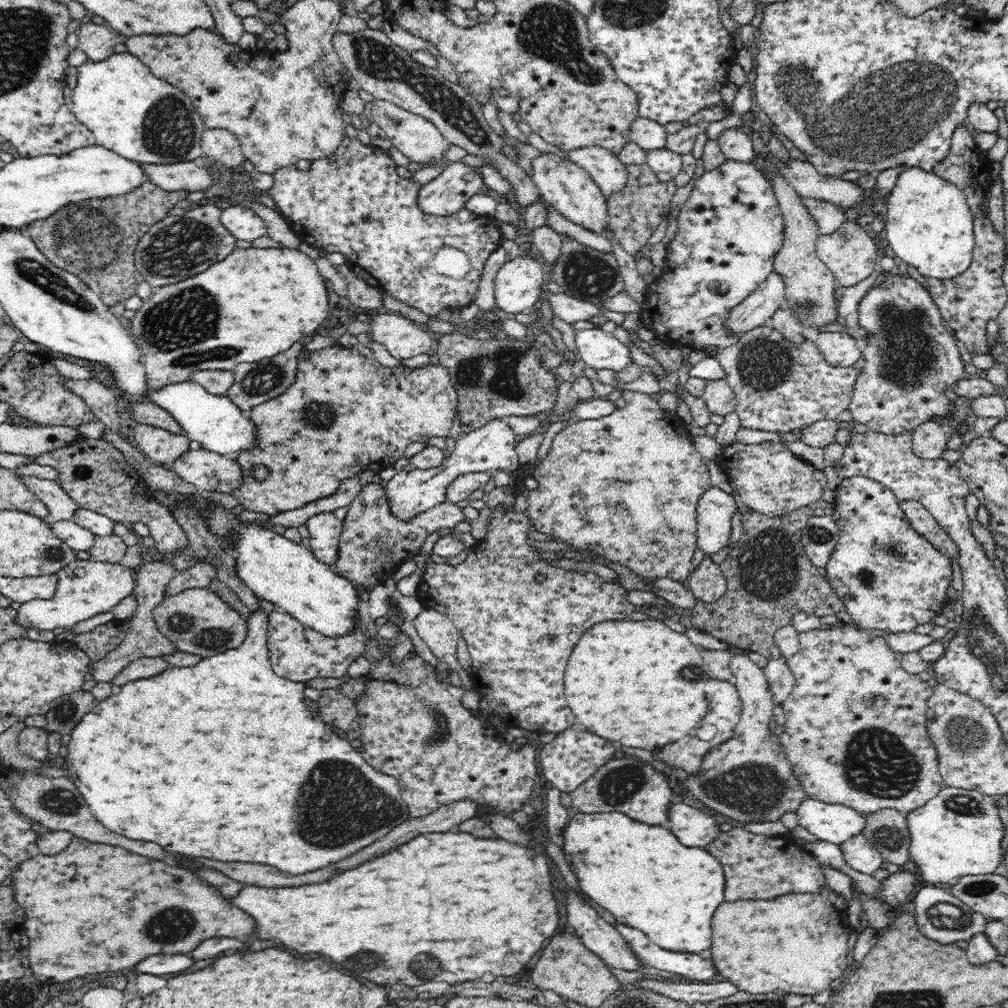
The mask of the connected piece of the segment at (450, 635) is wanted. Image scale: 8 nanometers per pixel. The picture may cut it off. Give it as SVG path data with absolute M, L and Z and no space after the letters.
M424 608L413 620L413 624L430 652L440 659L442 664L458 672L462 686L470 688L469 672L464 671L456 661L456 645L461 637L457 626L447 616Z

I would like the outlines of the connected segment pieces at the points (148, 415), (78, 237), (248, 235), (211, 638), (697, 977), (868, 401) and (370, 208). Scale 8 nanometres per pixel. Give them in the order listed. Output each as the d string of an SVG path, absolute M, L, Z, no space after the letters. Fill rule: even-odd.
M144 401L128 402L128 412L136 424L147 424L154 428L162 428L168 432L182 433L180 425L160 407Z
M149 181L136 186L132 192L122 196L92 197L74 201L61 206L55 213L42 221L34 221L27 225L26 234L31 236L39 251L54 266L77 276L85 285L97 291L106 306L114 306L116 302L128 300L136 294L136 287L144 280L142 273L136 268L134 254L138 240L160 220L170 216L170 210L176 208L184 199L188 199L188 191L165 192Z
M231 206L221 212L222 224L238 240L251 242L267 233L266 223L250 207Z
M208 587L189 589L176 594L174 597L165 599L156 606L153 617L160 632L166 635L170 641L174 641L178 649L182 652L198 654L203 658L211 658L211 656L216 656L220 652L240 648L244 640L246 640L246 636L248 636L246 618Z
M618 922L614 923L613 927L632 945L632 949L644 963L658 970L666 970L694 982L717 978L713 962L702 959L699 954L670 952L654 944L637 928Z
M895 275L864 296L857 311L860 326L870 331L870 338L862 345L867 363L856 378L849 404L852 424L862 422L876 432L896 434L924 421L951 419L949 386L966 374L956 344L941 324L941 312L924 285Z
M346 135L346 138L342 140L339 147L330 156L312 162L308 171L298 171L295 165L292 165L273 172L271 175L274 179L274 185L267 193L277 202L282 216L284 216L300 241L304 241L322 251L343 252L347 257L346 263L353 271L357 272L368 284L379 288L384 293L390 294L398 302L403 302L410 308L416 308L416 310L420 310L426 315L438 316L439 310L444 307L461 309L463 306L473 302L485 260L489 254L492 254L492 251L496 251L501 246L504 239L496 225L494 225L495 217L476 215L475 213L470 213L467 209L453 212L448 216L424 214L415 203L418 190L422 186L400 178L394 171L395 166L395 162L386 151L370 145L362 145L357 139L352 141ZM363 216L368 216L369 221L363 221Z

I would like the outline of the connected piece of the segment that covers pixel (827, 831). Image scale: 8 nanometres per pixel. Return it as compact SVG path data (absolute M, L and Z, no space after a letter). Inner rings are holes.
M807 799L796 812L799 824L818 840L844 844L852 836L862 835L866 816L842 804L827 804Z

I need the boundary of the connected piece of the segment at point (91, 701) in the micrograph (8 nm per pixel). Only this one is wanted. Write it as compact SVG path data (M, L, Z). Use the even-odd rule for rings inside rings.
M88 686L83 690L62 696L51 702L51 709L45 714L47 717L46 731L52 734L66 736L71 734L82 716L88 714L97 700L89 692Z

